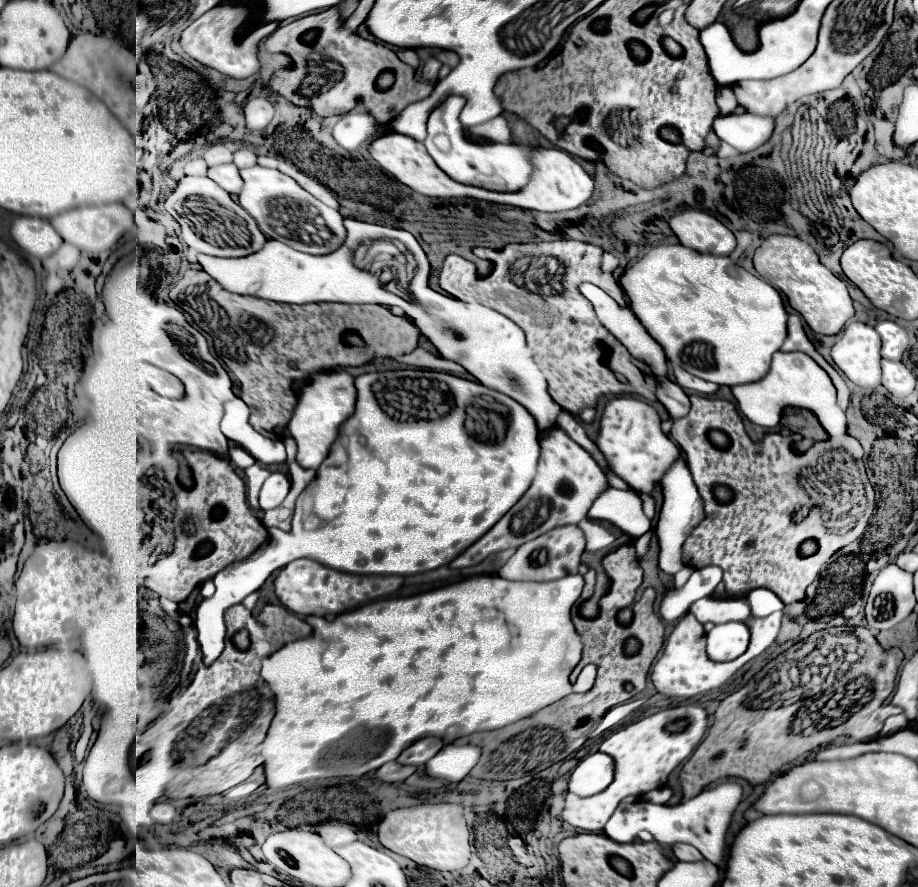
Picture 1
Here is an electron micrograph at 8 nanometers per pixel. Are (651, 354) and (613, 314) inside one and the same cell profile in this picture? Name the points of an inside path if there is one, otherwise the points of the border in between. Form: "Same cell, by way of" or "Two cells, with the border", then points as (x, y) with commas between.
Same cell, by way of (634, 333)

